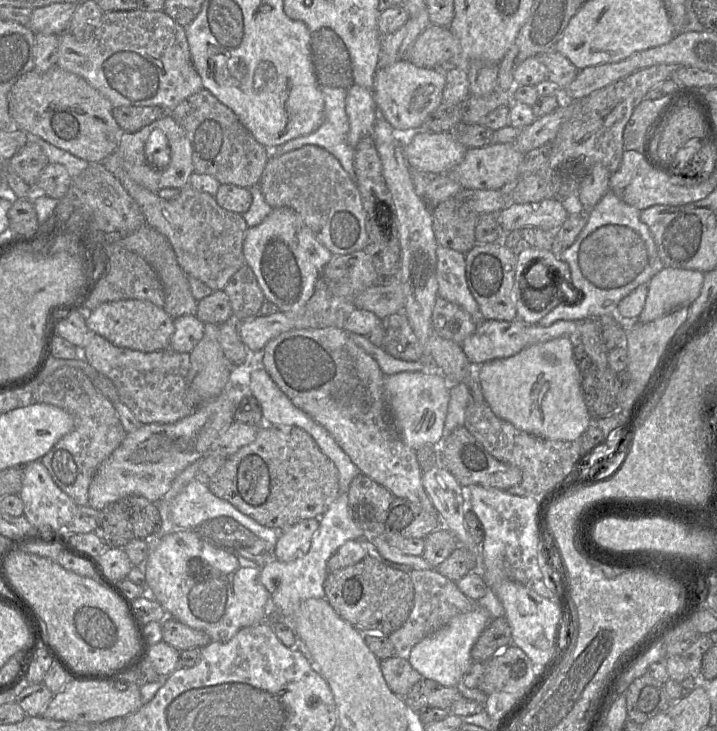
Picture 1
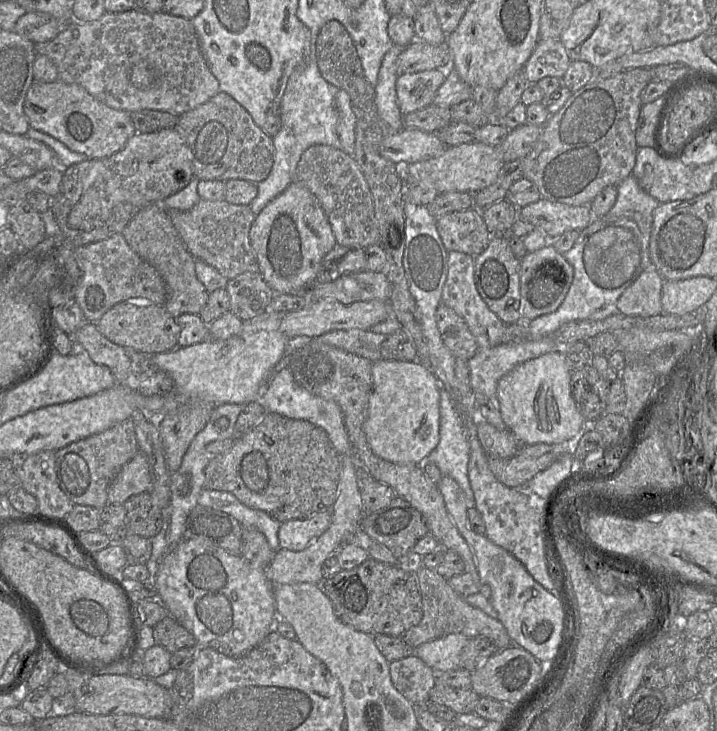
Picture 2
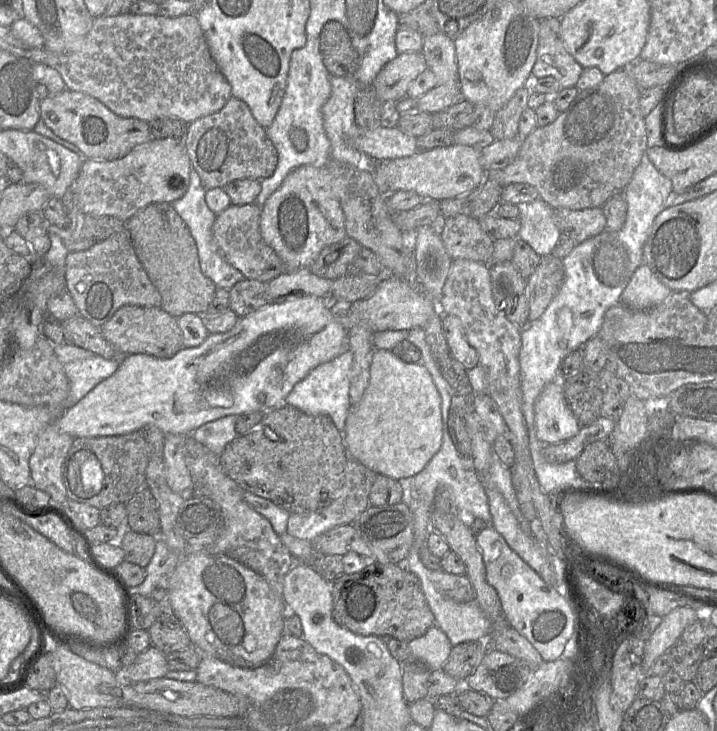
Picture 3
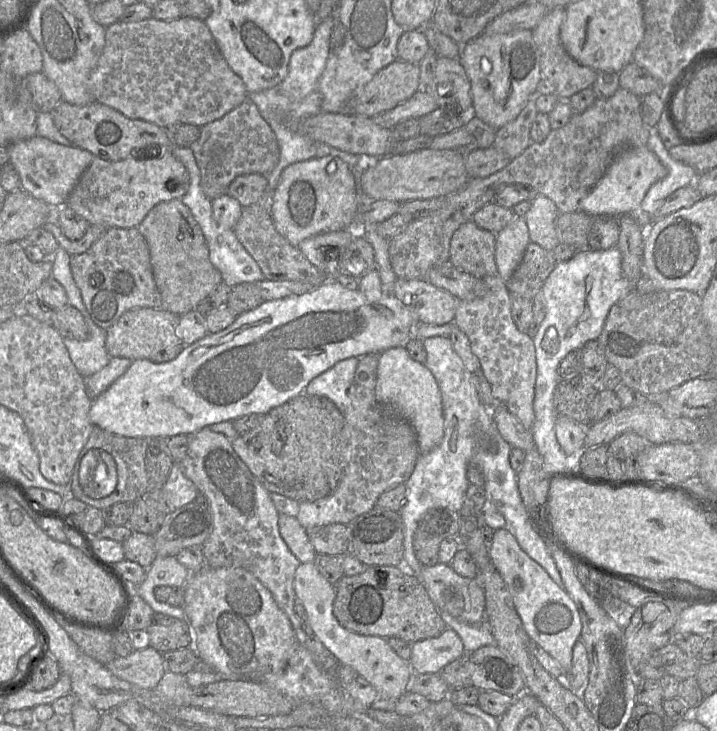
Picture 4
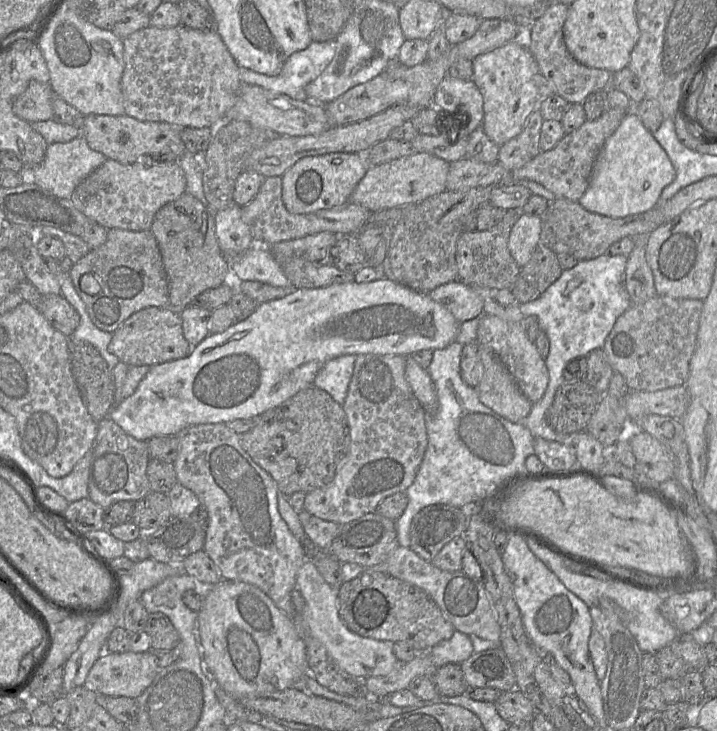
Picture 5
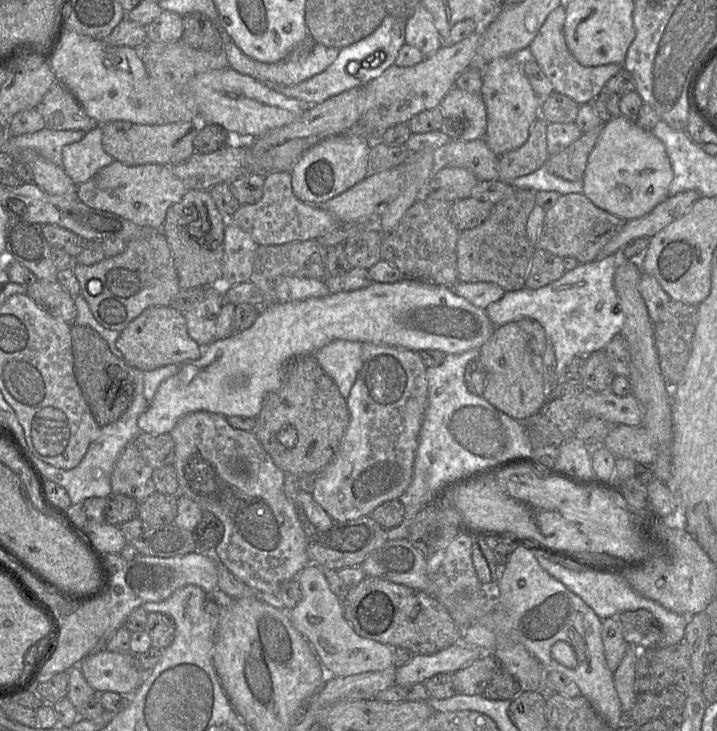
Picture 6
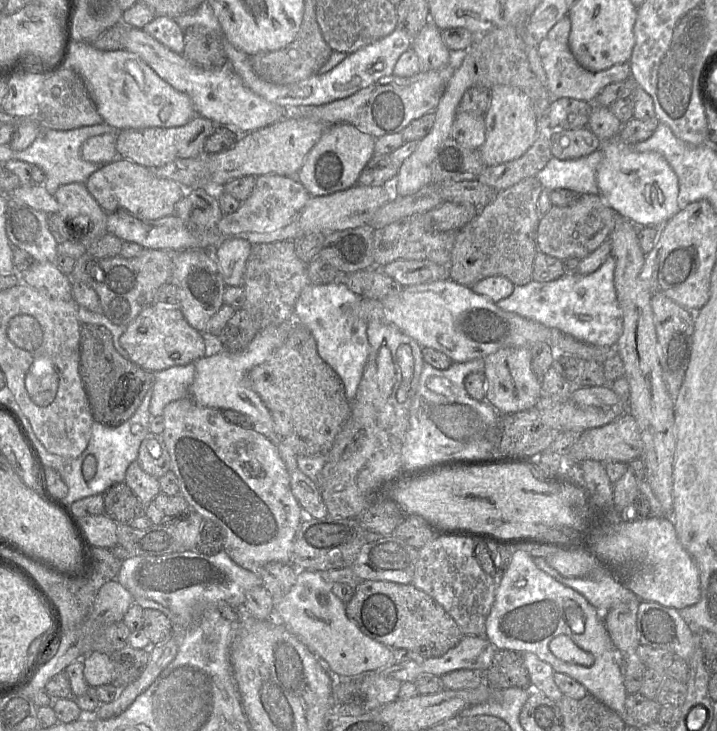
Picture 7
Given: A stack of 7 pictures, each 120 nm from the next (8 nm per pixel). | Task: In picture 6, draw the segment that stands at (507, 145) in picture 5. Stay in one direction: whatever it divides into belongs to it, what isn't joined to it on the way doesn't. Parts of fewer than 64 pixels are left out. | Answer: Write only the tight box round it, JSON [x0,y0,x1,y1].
[499,117,550,182]

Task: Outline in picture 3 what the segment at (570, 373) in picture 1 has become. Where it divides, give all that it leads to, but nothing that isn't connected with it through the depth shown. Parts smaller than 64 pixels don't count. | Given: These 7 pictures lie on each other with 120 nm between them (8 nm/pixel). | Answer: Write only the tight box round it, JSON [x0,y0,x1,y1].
[534,379,581,444]

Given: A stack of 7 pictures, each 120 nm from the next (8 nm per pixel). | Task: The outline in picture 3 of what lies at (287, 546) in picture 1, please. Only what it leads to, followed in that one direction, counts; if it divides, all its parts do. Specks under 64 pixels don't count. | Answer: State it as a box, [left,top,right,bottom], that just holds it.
[286,458,377,541]

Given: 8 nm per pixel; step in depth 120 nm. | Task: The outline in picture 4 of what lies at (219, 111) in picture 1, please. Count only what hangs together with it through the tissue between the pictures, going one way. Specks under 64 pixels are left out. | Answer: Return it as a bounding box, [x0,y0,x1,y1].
[191,99,279,201]

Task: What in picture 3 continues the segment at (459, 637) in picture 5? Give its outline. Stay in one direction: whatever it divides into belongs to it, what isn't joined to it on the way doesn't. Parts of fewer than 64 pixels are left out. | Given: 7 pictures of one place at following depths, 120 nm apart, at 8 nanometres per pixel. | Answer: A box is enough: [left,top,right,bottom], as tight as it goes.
[408,625,452,670]

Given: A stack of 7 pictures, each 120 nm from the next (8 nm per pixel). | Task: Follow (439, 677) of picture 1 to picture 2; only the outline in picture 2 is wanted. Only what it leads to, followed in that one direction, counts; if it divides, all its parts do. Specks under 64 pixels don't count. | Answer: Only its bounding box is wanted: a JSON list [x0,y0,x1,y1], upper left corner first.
[413,633,467,673]

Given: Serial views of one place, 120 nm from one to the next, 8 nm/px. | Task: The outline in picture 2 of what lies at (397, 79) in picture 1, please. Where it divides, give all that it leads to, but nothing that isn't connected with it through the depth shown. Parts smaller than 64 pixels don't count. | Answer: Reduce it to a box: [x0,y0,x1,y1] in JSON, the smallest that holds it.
[395,68,445,115]

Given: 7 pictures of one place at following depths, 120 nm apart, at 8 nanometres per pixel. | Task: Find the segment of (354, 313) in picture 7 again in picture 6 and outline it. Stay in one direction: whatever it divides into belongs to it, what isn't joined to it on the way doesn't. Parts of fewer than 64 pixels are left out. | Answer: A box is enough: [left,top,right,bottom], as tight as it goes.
[276,277,363,400]

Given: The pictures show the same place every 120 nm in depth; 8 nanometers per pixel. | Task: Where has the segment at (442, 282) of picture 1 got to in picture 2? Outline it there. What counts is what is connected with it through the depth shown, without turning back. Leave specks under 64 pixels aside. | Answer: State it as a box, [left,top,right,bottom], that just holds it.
[441,252,507,349]

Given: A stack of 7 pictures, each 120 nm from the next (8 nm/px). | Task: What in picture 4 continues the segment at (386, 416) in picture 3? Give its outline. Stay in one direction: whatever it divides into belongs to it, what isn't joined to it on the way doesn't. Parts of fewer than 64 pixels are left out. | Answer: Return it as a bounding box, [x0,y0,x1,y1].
[375,347,444,455]

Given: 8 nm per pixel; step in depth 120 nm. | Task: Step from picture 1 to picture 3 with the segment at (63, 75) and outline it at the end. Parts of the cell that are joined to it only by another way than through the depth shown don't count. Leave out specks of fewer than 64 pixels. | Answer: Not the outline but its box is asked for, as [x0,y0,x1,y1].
[39,89,154,159]

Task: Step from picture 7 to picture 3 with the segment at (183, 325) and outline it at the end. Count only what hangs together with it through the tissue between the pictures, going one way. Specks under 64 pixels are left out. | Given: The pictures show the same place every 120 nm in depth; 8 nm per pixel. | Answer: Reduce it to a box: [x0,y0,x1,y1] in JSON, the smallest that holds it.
[101,305,183,358]

